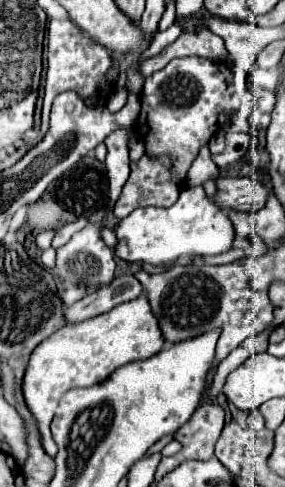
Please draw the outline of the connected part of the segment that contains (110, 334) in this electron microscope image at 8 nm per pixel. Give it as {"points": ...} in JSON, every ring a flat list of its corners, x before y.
{"points":[[140,295,134,301,116,305,110,313,102,313,76,325,64,325,62,329,52,333,46,341,42,341,30,355,22,379,22,393,32,417,36,419,44,451,50,457,55,457,58,451,50,435,50,421,54,417,62,393,74,387,96,385,120,365,142,361,148,359,150,355,156,355,162,349,162,345,164,337,144,295]]}

